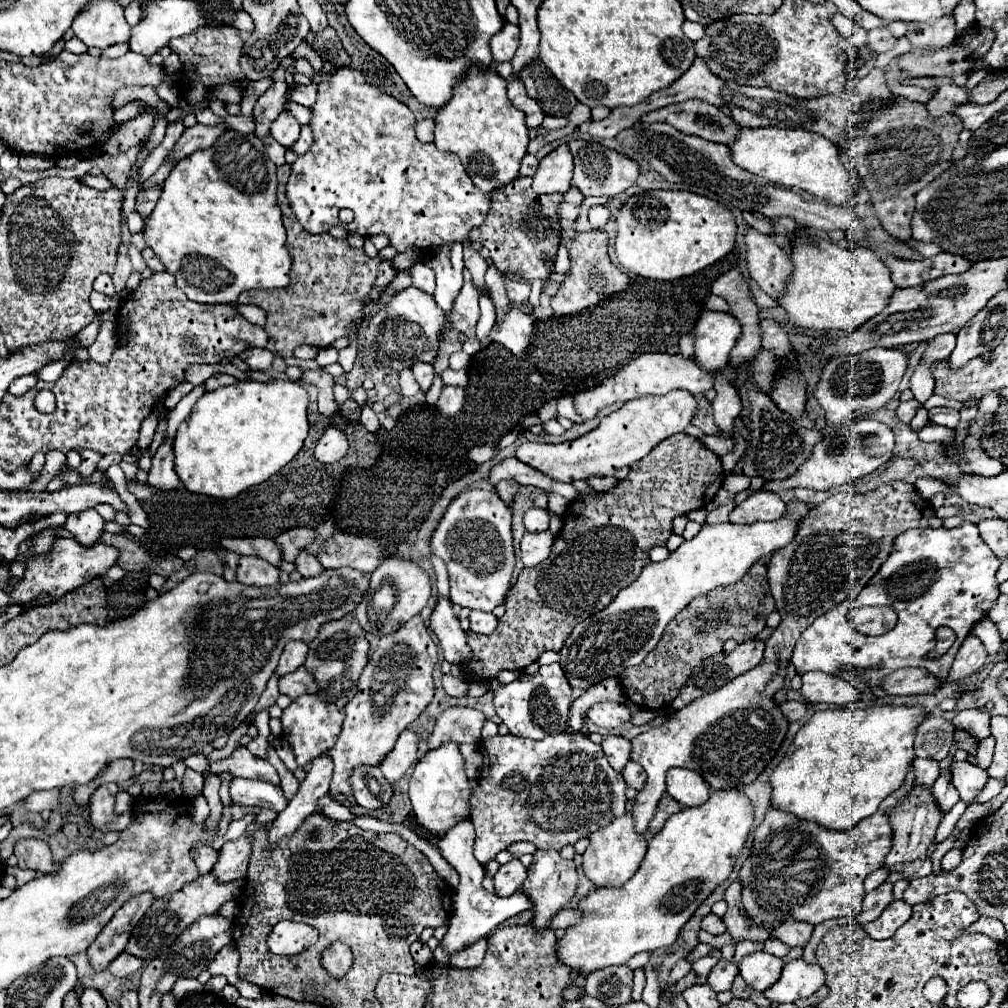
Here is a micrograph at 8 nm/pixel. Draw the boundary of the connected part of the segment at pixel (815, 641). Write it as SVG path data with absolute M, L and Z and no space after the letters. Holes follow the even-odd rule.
M964 521L954 529L910 529L896 537L894 549L882 569L872 577L860 595L846 599L834 609L820 615L798 639L792 653L792 663L798 673L826 671L840 675L844 665L860 667L862 675L878 685L882 677L902 667L918 667L932 673L938 679L946 679L954 661L954 655L962 641L970 635L976 621L988 615L998 599L996 571L1000 559L978 535L974 523ZM864 605L890 605L898 615L898 623L892 631L880 637L866 637L854 629L846 619L846 611ZM938 627L950 627L956 633L956 641L940 659L926 659L936 639Z

